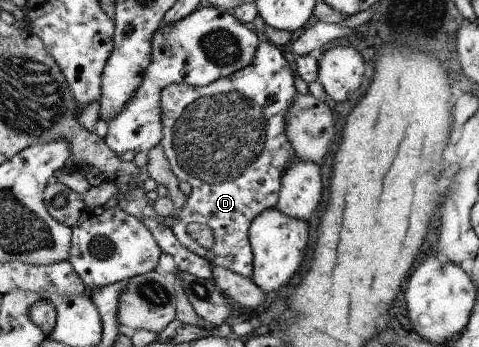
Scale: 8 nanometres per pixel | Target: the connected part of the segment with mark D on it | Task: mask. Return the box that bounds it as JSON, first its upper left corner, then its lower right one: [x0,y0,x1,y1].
[160,36,299,278]

